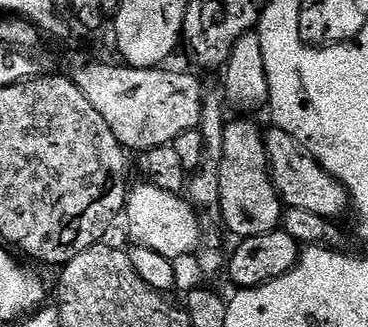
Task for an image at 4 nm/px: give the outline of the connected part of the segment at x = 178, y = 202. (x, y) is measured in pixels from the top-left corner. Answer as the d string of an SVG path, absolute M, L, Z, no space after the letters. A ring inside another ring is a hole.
M141 181L126 194L125 219L134 244L149 247L159 255L171 260L200 248L199 221L190 201L177 193L166 193L151 184Z

